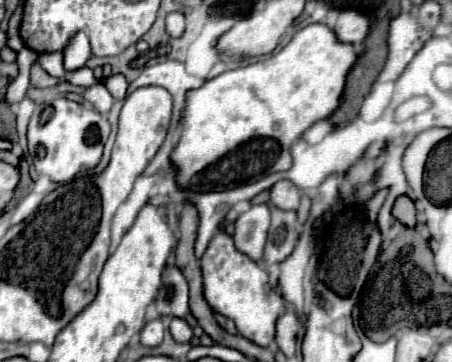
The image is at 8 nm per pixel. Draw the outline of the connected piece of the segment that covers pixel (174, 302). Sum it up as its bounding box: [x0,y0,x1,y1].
[156,264,188,318]

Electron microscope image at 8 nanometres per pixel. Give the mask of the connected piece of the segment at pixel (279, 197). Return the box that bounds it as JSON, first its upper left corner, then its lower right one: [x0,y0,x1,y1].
[270,180,300,210]

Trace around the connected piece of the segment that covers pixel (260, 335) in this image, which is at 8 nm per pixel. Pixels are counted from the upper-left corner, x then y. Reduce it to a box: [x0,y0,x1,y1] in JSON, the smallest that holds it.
[202,232,284,346]

